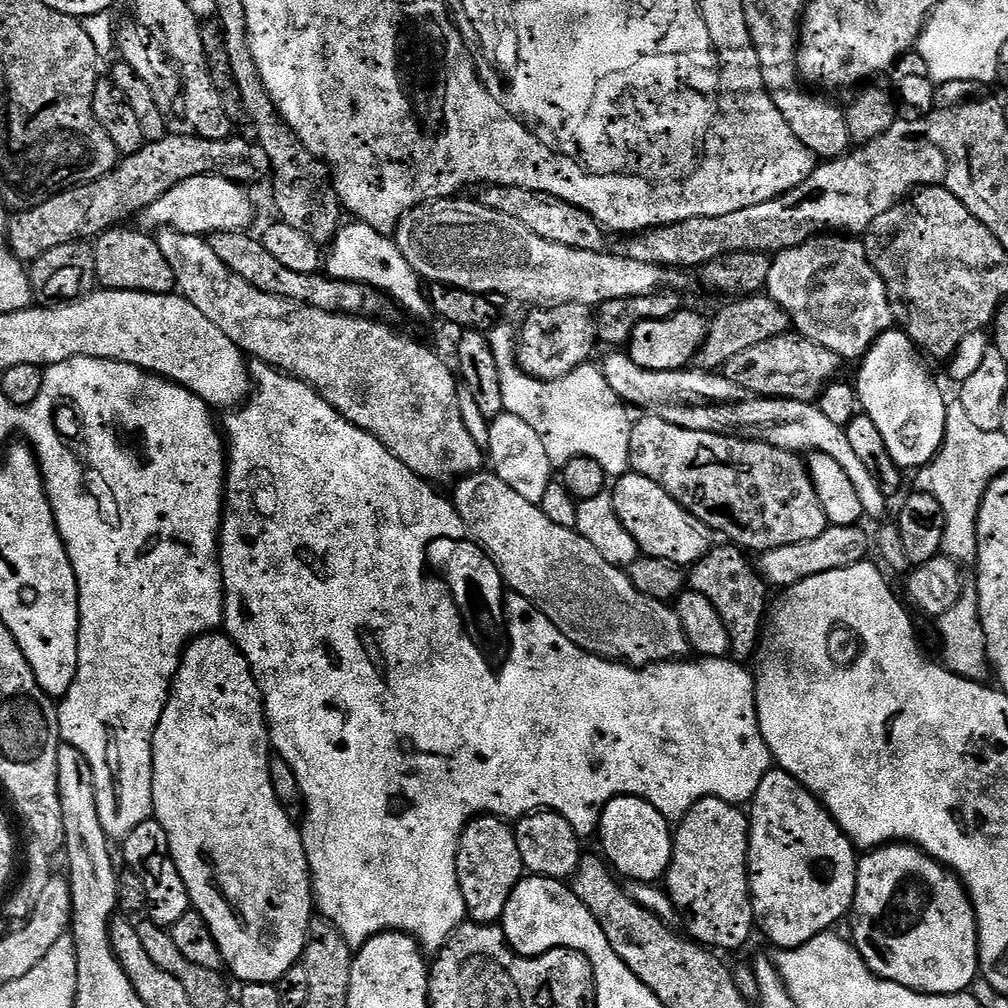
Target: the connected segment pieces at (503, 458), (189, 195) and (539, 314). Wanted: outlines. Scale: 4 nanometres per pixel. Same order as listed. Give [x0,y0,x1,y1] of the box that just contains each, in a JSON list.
[[486,414,554,505],[142,176,252,237],[515,304,598,380]]

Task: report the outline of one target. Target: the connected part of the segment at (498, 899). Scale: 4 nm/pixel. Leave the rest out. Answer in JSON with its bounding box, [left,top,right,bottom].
[456,814,526,924]

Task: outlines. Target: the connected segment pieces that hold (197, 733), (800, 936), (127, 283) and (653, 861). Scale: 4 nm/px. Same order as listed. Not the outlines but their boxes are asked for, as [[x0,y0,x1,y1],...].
[[152,634,314,985],[748,770,858,949],[92,226,176,294],[599,796,673,884]]

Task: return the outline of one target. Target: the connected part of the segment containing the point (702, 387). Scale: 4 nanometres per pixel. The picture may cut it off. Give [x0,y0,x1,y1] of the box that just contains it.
[602,350,890,522]

